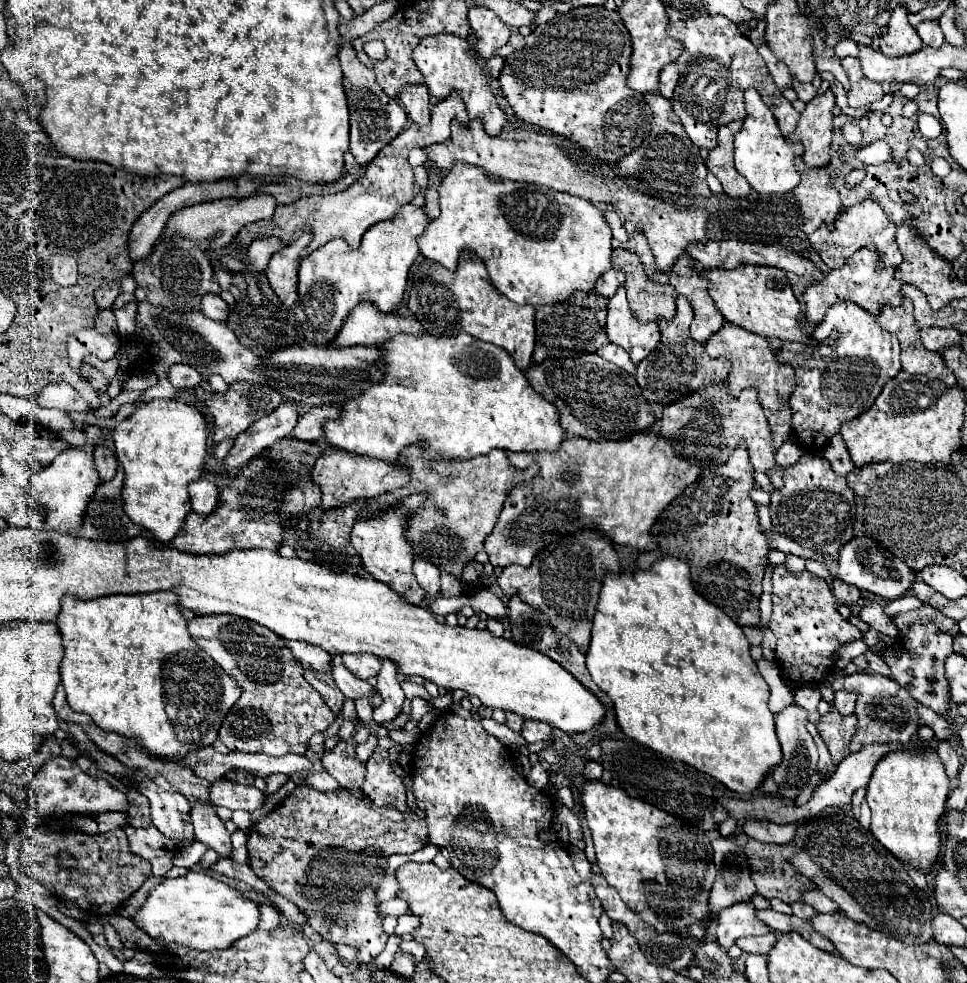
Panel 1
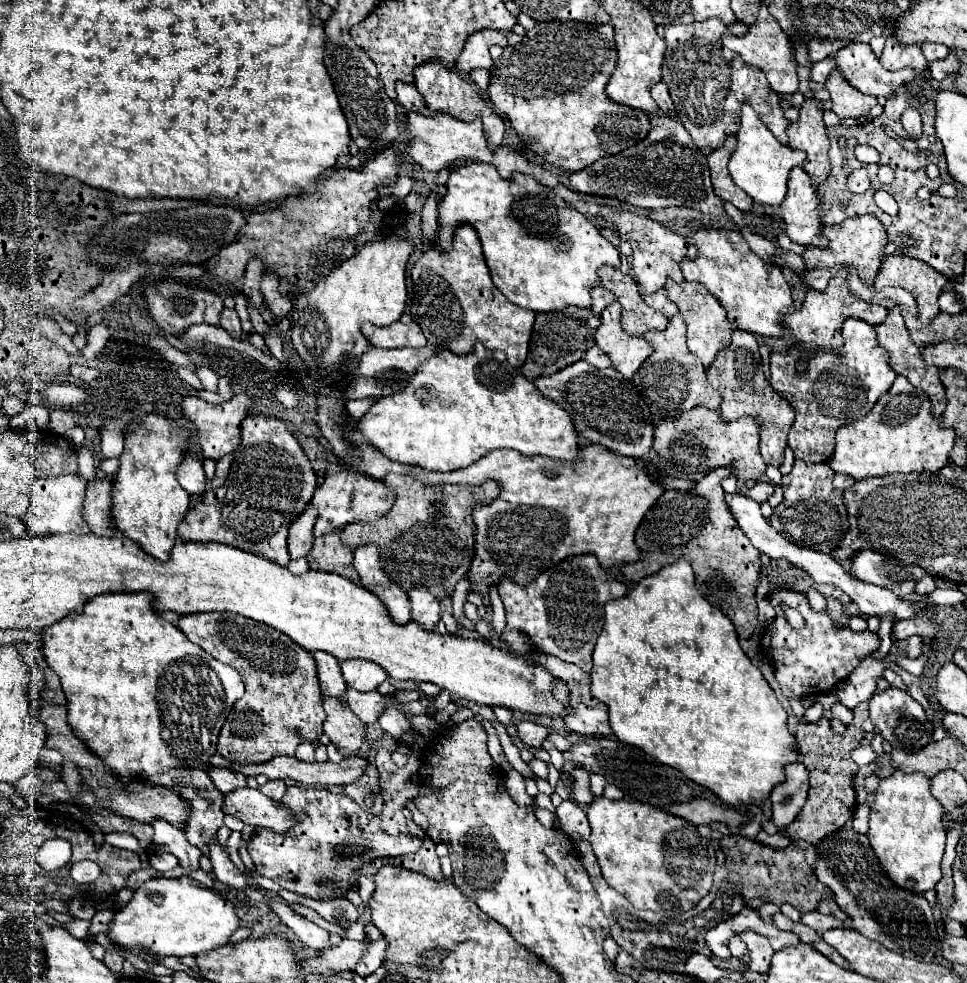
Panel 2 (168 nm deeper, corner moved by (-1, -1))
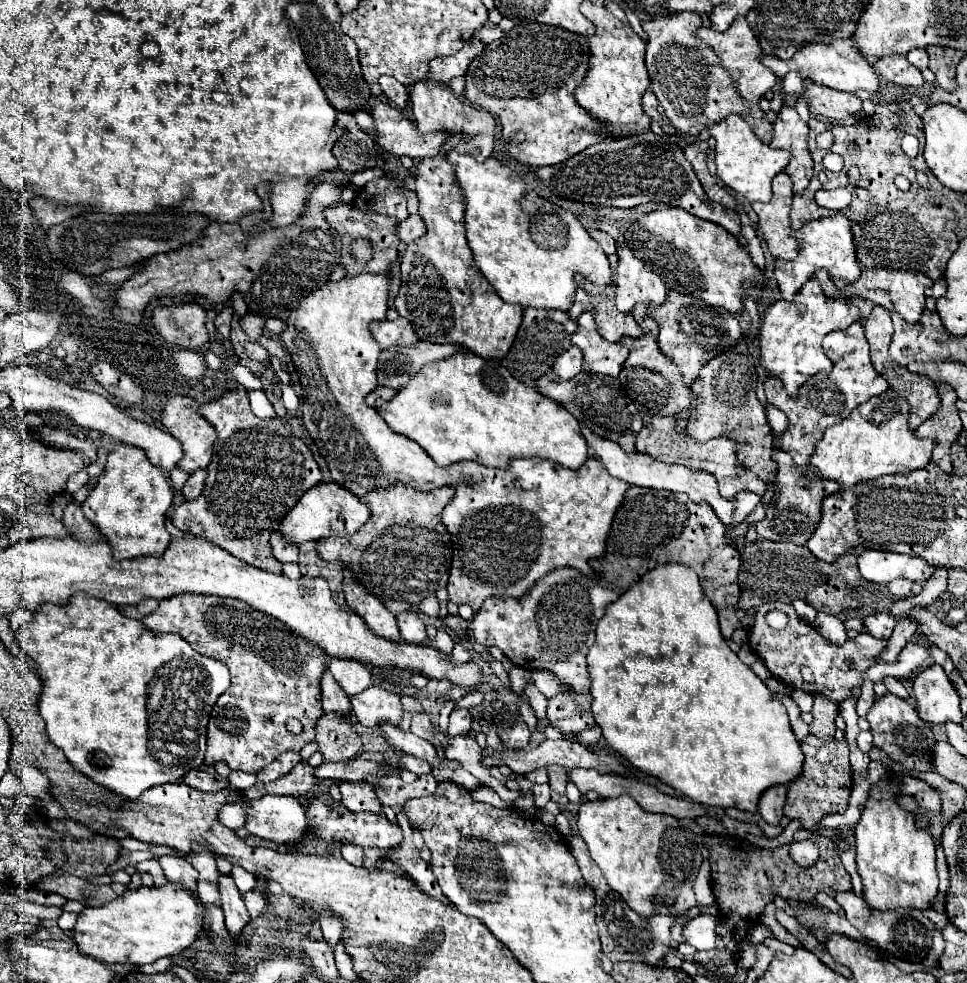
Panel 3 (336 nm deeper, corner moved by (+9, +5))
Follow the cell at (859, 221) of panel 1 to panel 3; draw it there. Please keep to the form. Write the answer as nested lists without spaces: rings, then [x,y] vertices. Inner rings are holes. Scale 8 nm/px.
[[[830,216],[830,218],[822,218],[822,220],[812,220],[806,222],[796,234],[794,238],[800,240],[800,252],[794,260],[776,260],[776,282],[780,286],[782,298],[784,300],[792,300],[794,294],[800,290],[800,286],[814,276],[814,272],[818,268],[826,268],[830,272],[830,276],[834,278],[834,282],[838,284],[838,280],[842,284],[850,284],[854,280],[860,278],[860,266],[858,266],[858,258],[856,258],[856,248],[854,248],[854,234],[852,234],[852,222],[842,216]],[[792,290],[792,292],[786,292]]]

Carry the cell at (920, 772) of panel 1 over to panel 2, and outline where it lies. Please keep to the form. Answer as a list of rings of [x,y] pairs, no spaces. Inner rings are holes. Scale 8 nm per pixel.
[[[896,770],[890,778],[880,780],[876,800],[870,810],[868,842],[880,860],[888,878],[904,890],[926,892],[942,878],[940,862],[946,844],[946,830],[942,826],[942,804],[930,794],[930,778],[924,774],[904,774]]]

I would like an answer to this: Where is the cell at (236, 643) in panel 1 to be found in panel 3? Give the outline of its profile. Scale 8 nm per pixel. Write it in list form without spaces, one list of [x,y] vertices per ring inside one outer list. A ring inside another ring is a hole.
[[[180,594],[178,598],[166,598],[160,606],[142,620],[154,632],[178,632],[196,652],[222,660],[228,664],[232,674],[230,688],[218,698],[208,722],[208,748],[206,748],[206,764],[214,764],[224,760],[232,770],[258,772],[276,756],[288,750],[300,750],[306,742],[314,740],[316,720],[322,716],[322,700],[318,682],[322,670],[326,668],[326,656],[318,646],[308,646],[294,634],[288,626],[270,618],[268,614],[260,614],[252,606],[244,602],[234,602],[232,598],[202,598],[194,594]],[[288,718],[296,718],[302,722],[304,730],[300,734],[292,734],[286,728]]]

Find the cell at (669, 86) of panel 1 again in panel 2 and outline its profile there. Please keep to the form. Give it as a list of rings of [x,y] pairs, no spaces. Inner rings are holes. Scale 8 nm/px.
[[[658,82],[658,84],[652,88],[652,98],[656,100],[656,104],[658,104],[658,108],[662,110],[662,114],[666,114],[666,116],[670,116],[670,118],[676,116],[674,104],[672,104],[672,100],[670,100],[670,96],[668,96],[668,86],[666,86],[664,82]]]

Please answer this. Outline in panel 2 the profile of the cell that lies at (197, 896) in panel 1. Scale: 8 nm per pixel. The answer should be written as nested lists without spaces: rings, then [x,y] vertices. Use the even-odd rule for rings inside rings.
[[[150,878],[132,896],[132,900],[114,914],[104,932],[112,944],[126,946],[132,952],[156,956],[198,956],[202,952],[226,946],[230,936],[238,930],[236,904],[224,900],[216,890],[188,884],[188,878]]]

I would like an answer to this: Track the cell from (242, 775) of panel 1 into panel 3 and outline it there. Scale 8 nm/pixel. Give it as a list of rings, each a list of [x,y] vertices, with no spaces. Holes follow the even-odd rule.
[[[200,766],[188,770],[188,774],[184,776],[184,784],[202,792],[218,792],[230,786],[230,782],[224,776],[220,776],[212,766]]]

